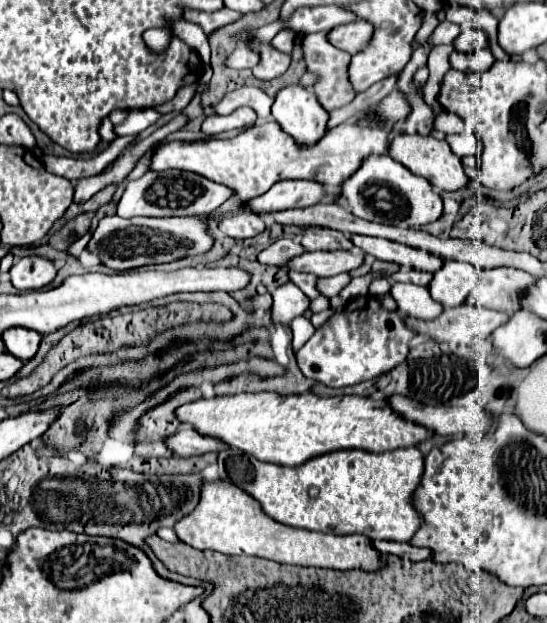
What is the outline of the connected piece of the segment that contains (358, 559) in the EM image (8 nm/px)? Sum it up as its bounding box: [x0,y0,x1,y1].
[176,482,384,570]

